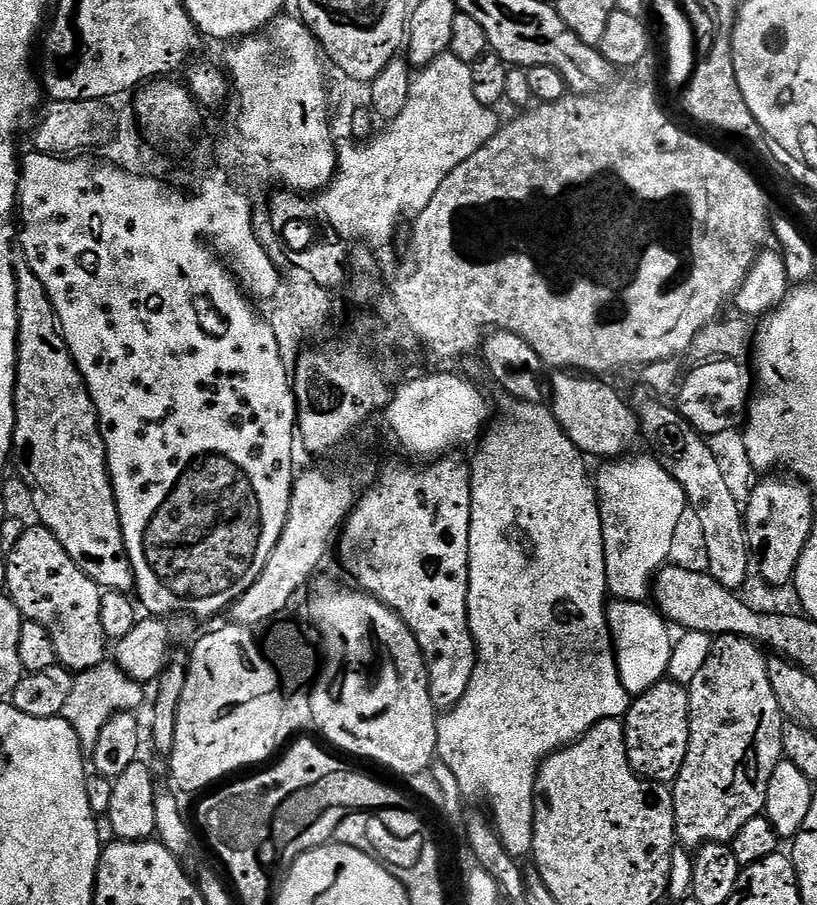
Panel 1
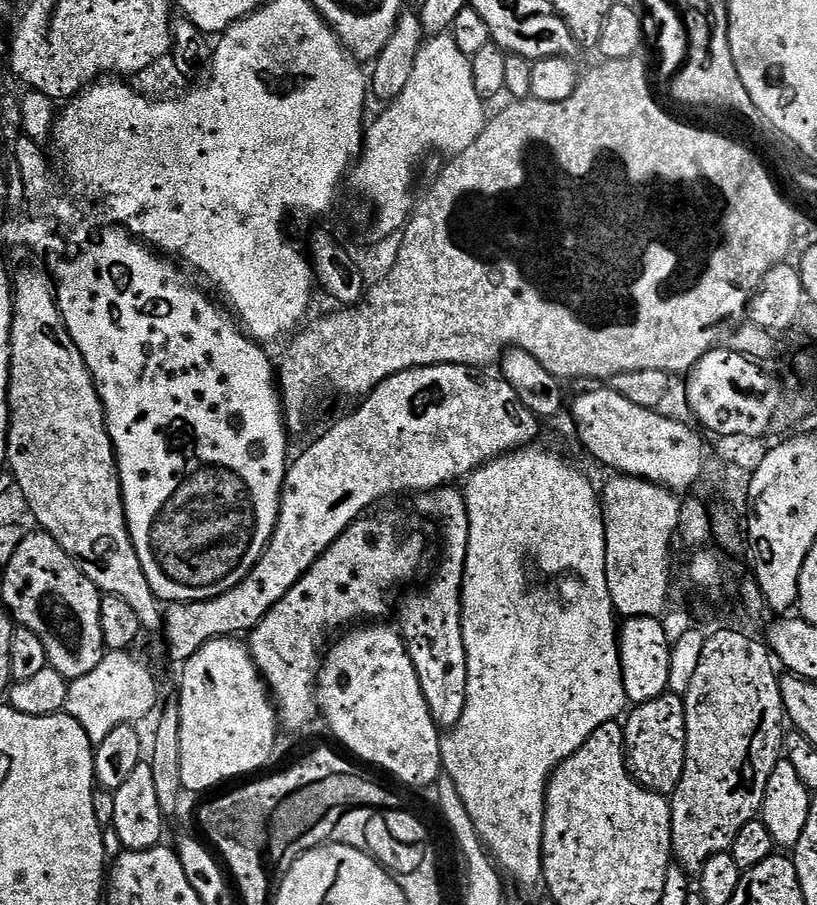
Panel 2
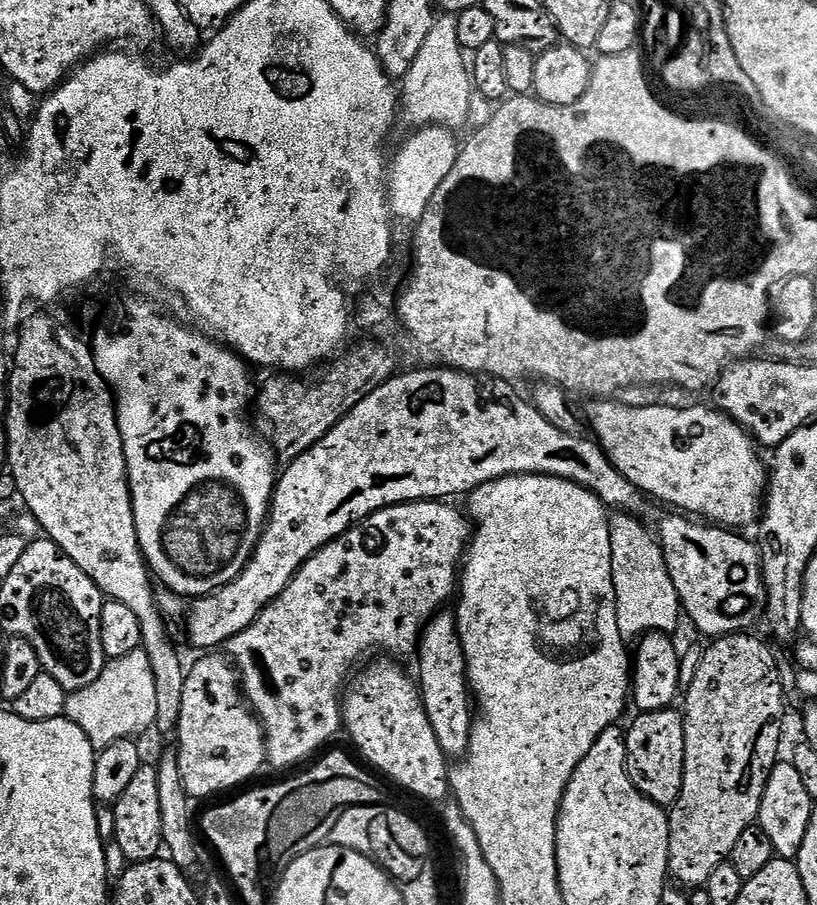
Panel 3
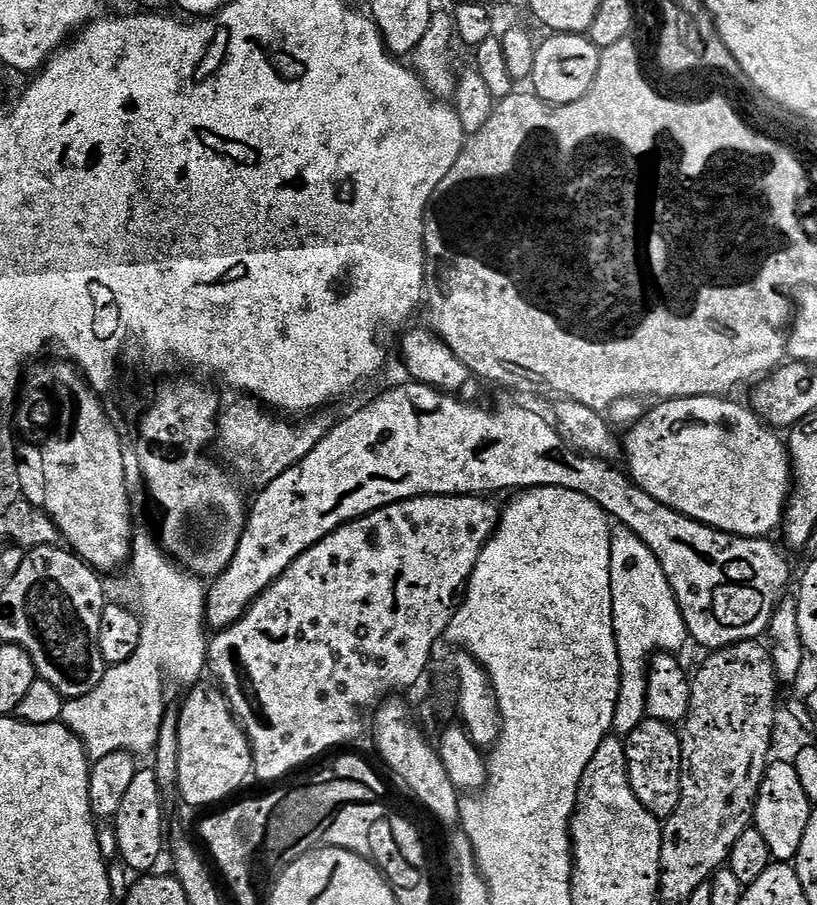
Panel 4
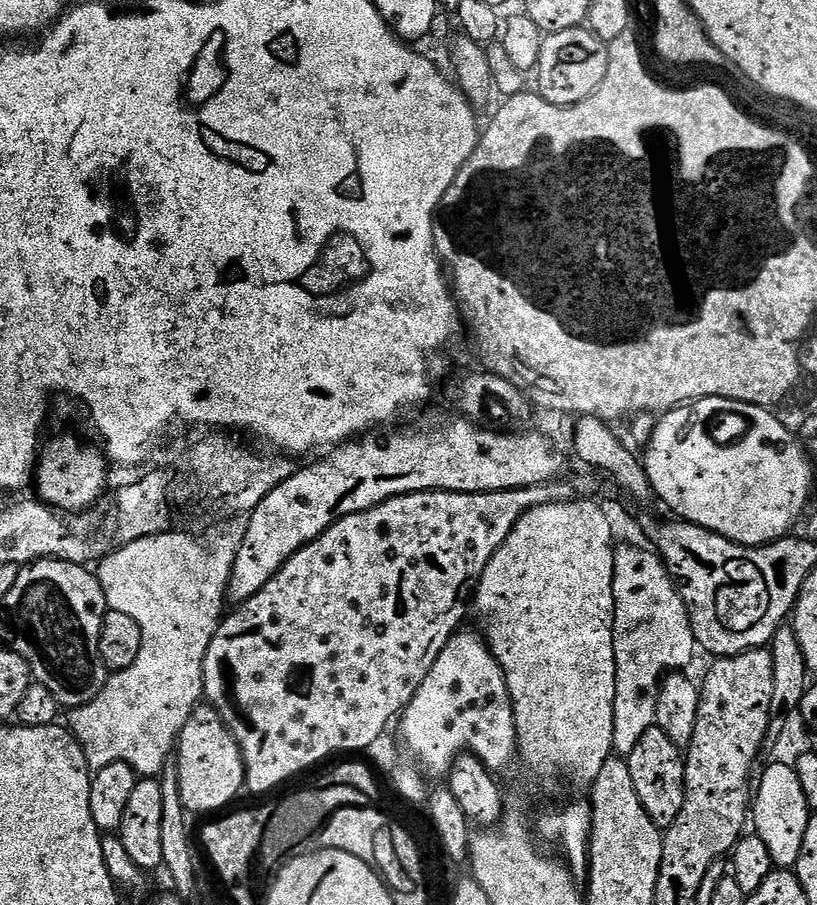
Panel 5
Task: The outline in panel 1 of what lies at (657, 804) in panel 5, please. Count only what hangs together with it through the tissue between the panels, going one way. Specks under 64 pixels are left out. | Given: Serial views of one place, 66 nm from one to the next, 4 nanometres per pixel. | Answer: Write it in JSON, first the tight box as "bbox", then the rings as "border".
{"bbox":[622,678,690,785],"border":[[[669,678],[660,680],[654,686],[650,686],[650,690],[646,690],[629,703],[628,713],[623,716],[622,723],[624,737],[626,738],[628,761],[633,772],[637,772],[638,775],[643,776],[646,780],[671,785],[686,762],[686,750],[690,742],[687,687],[682,684],[676,684],[675,681]]]}

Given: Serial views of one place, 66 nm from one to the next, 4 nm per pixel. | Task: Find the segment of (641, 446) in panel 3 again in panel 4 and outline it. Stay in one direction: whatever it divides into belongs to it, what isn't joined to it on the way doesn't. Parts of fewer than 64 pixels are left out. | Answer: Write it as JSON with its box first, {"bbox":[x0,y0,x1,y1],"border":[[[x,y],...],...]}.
{"bbox":[622,396,793,537],"border":[[[687,396],[677,400],[666,400],[657,403],[655,406],[657,408],[651,409],[649,407],[644,416],[627,429],[628,437],[624,436],[622,440],[624,460],[626,465],[628,464],[626,472],[627,475],[631,476],[633,482],[642,490],[646,490],[646,494],[650,494],[650,498],[658,498],[658,502],[662,502],[666,506],[694,518],[706,526],[716,528],[719,532],[729,532],[732,536],[771,537],[773,535],[771,532],[775,528],[777,531],[781,527],[784,518],[784,506],[788,503],[790,485],[793,483],[792,462],[785,441],[783,439],[779,440],[776,437],[779,435],[765,424],[751,407],[745,406],[743,408],[742,405],[735,404],[732,398],[725,398],[724,396]]]}

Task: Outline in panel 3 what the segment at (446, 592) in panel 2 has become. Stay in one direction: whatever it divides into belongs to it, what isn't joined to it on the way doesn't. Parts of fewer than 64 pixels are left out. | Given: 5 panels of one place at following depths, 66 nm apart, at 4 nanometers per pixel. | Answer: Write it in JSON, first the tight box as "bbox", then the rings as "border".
{"bbox":[418,610,474,758],"border":[[[441,610],[428,621],[420,633],[419,656],[418,687],[426,718],[430,718],[430,726],[434,726],[434,738],[438,738],[438,746],[442,746],[445,756],[462,758],[470,746],[474,700],[468,683],[468,663],[456,629],[456,618],[451,611]]]}

